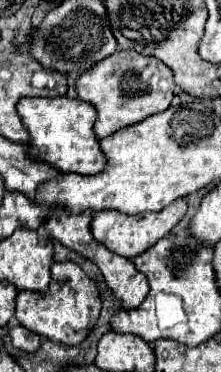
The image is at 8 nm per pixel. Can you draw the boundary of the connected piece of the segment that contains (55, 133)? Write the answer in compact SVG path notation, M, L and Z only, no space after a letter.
M24 97L18 103L18 115L32 133L30 155L58 167L62 173L96 175L106 167L106 155L94 135L96 109L80 99L70 97Z

